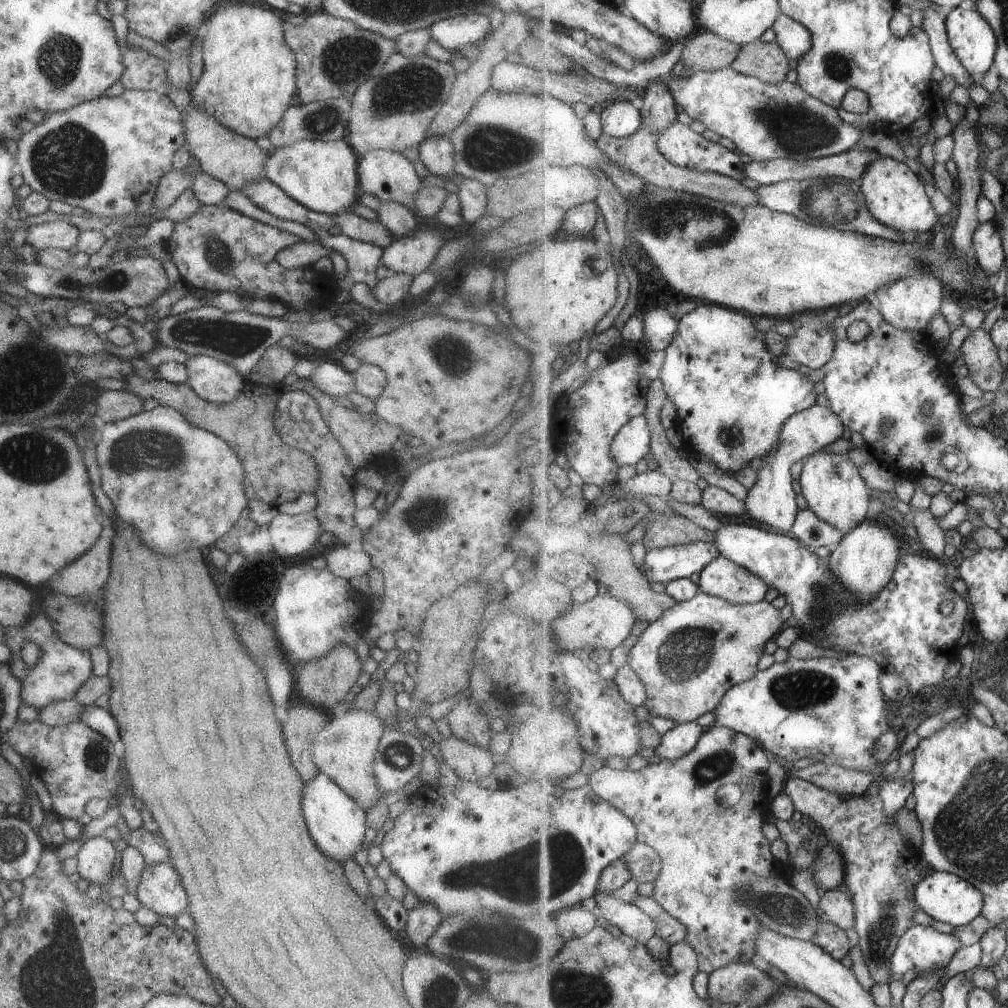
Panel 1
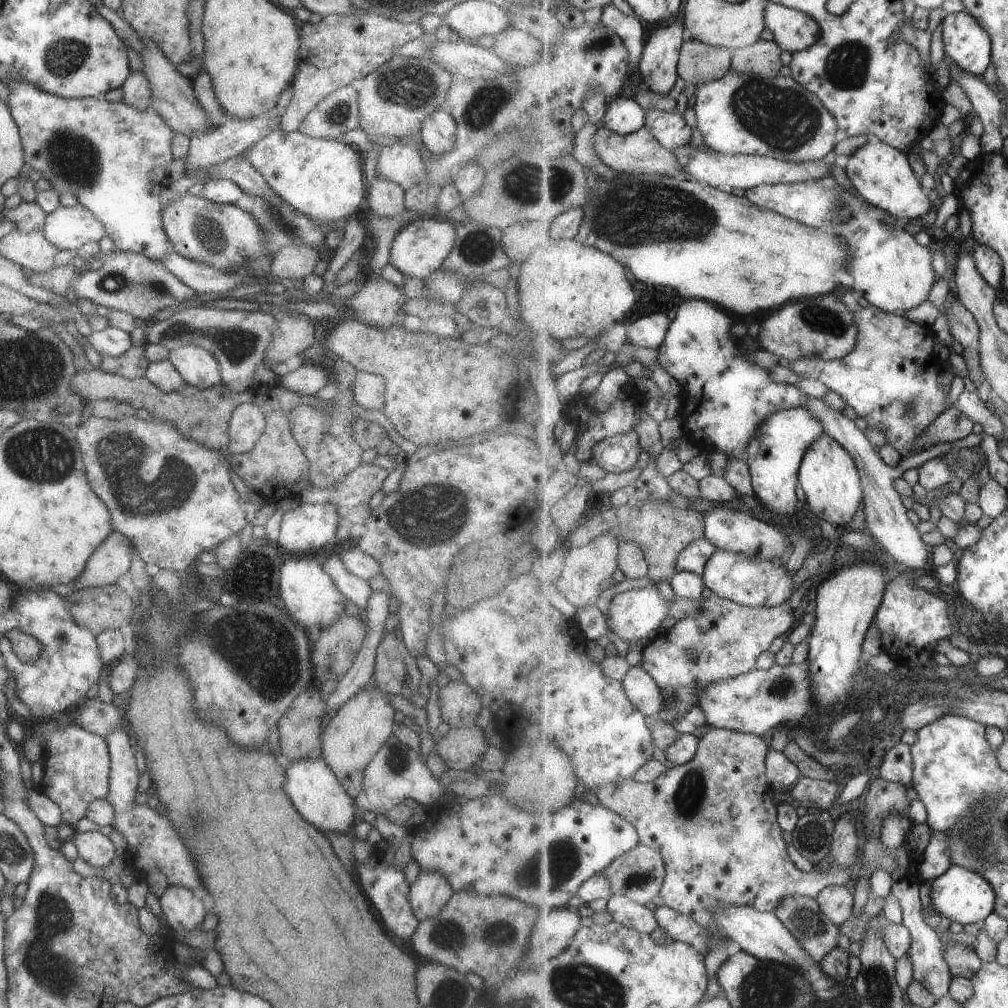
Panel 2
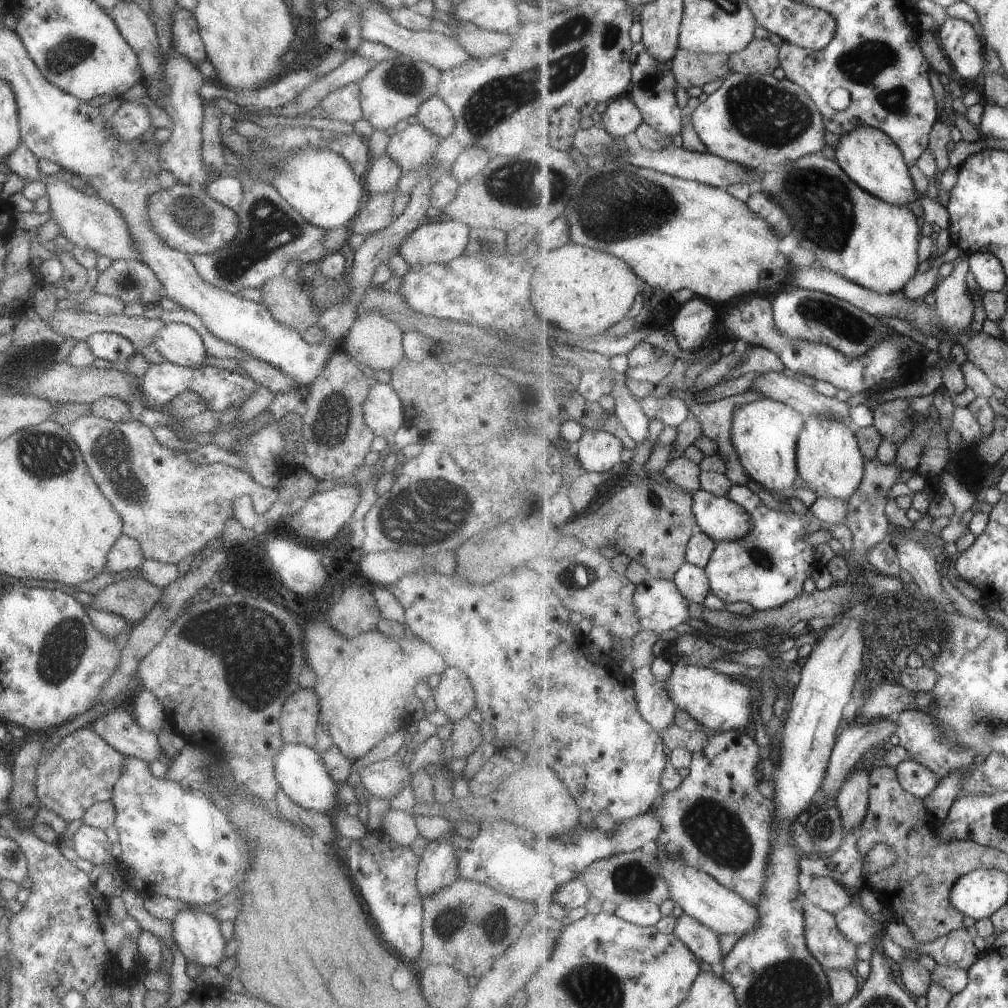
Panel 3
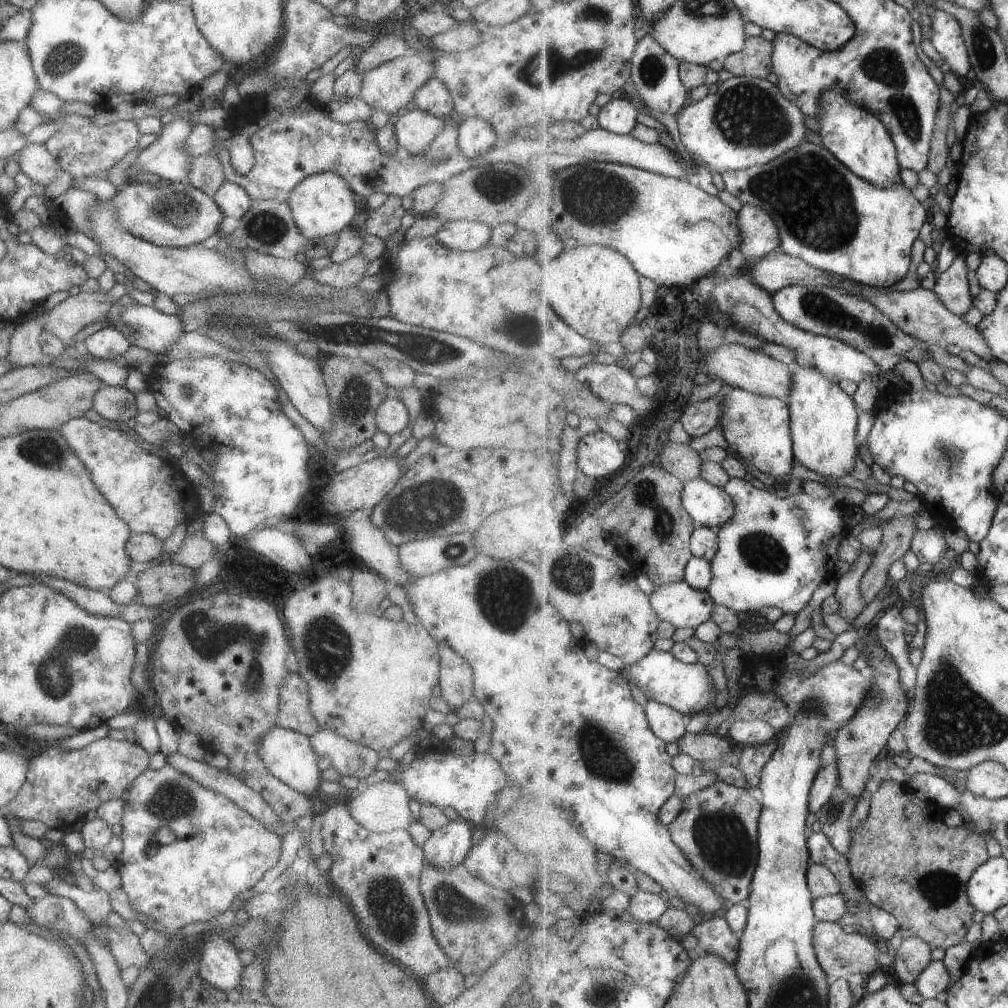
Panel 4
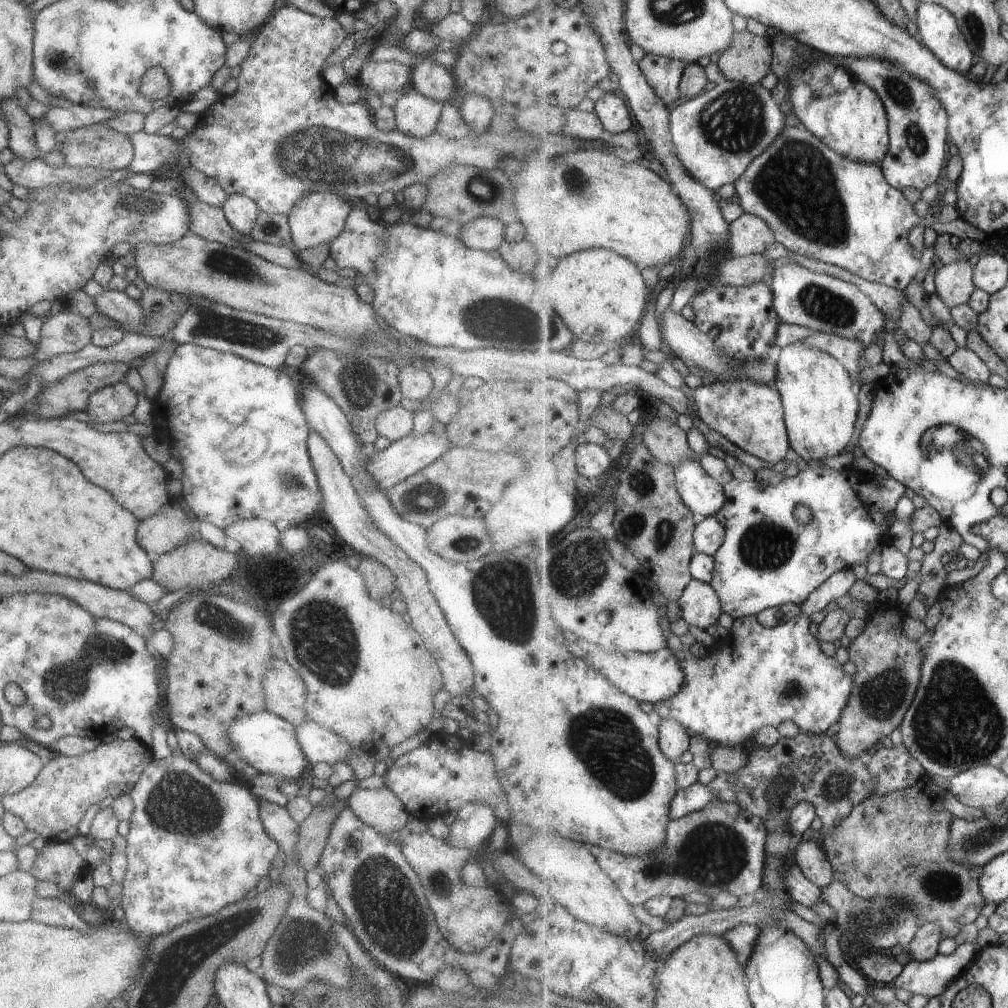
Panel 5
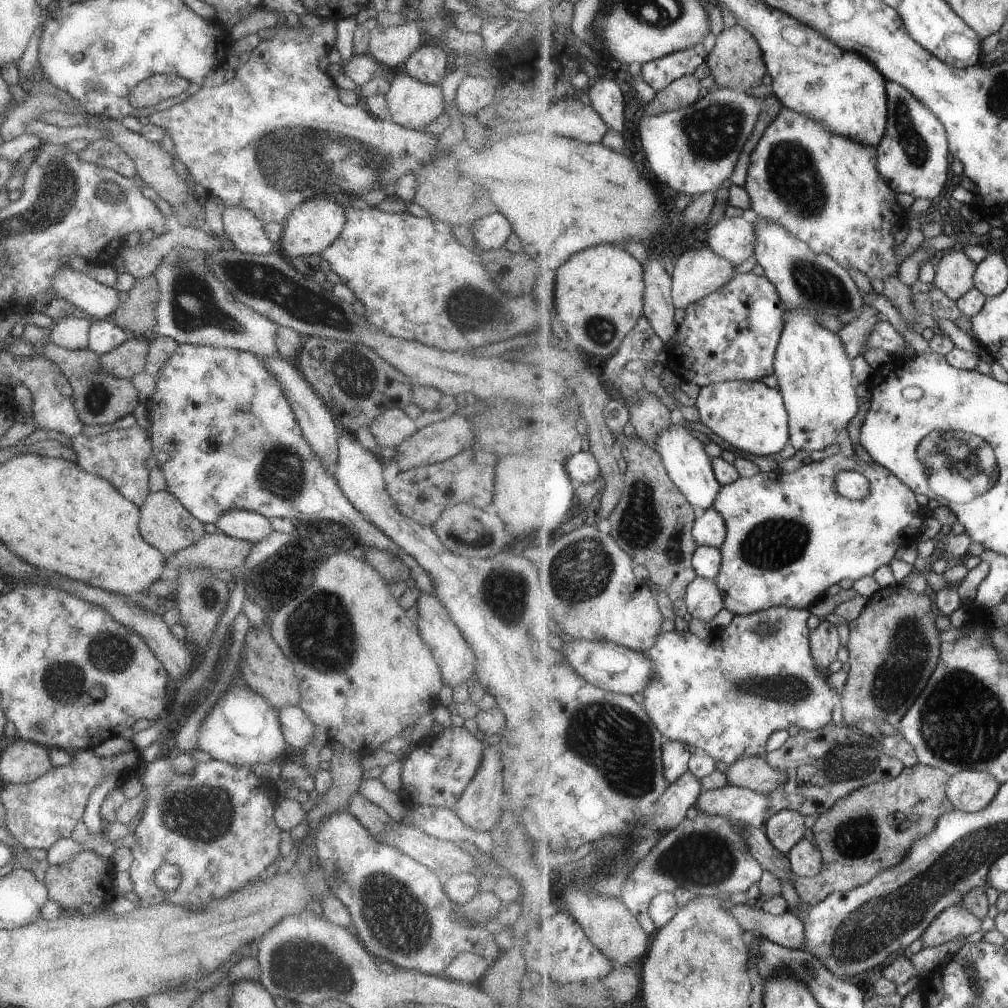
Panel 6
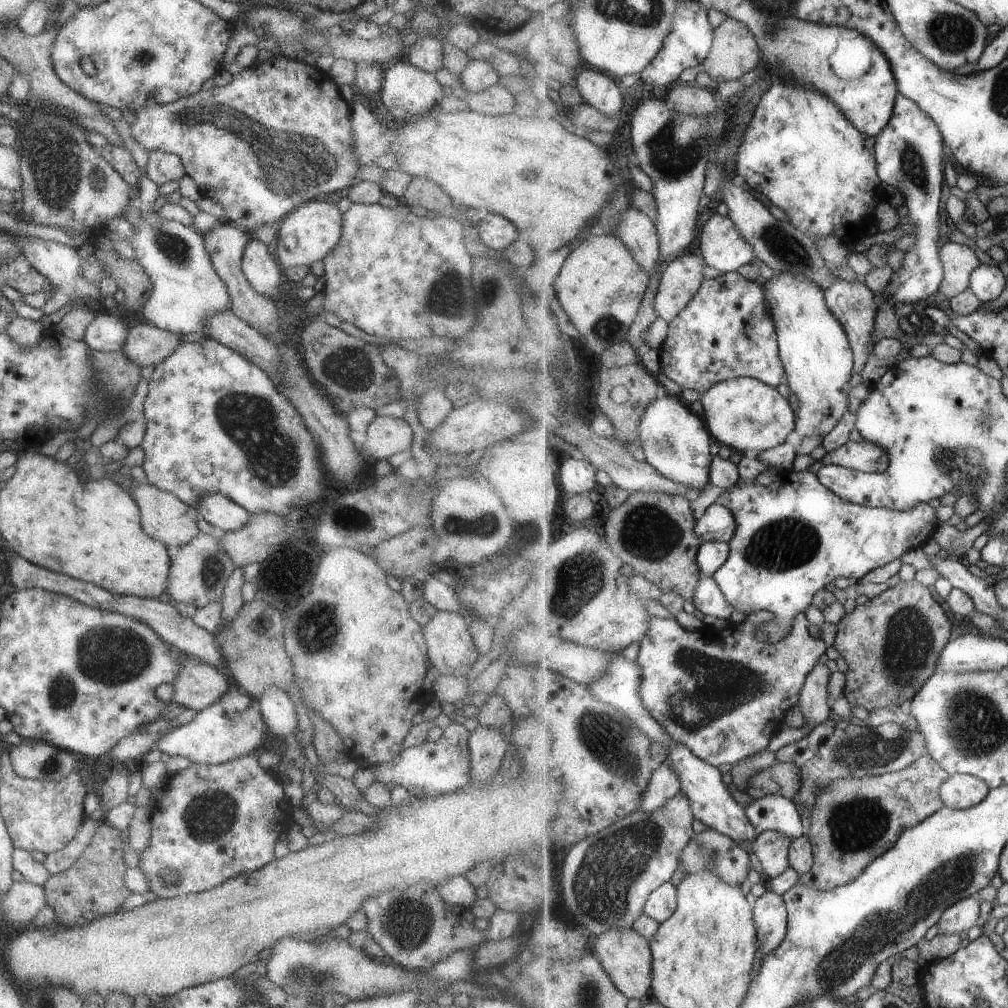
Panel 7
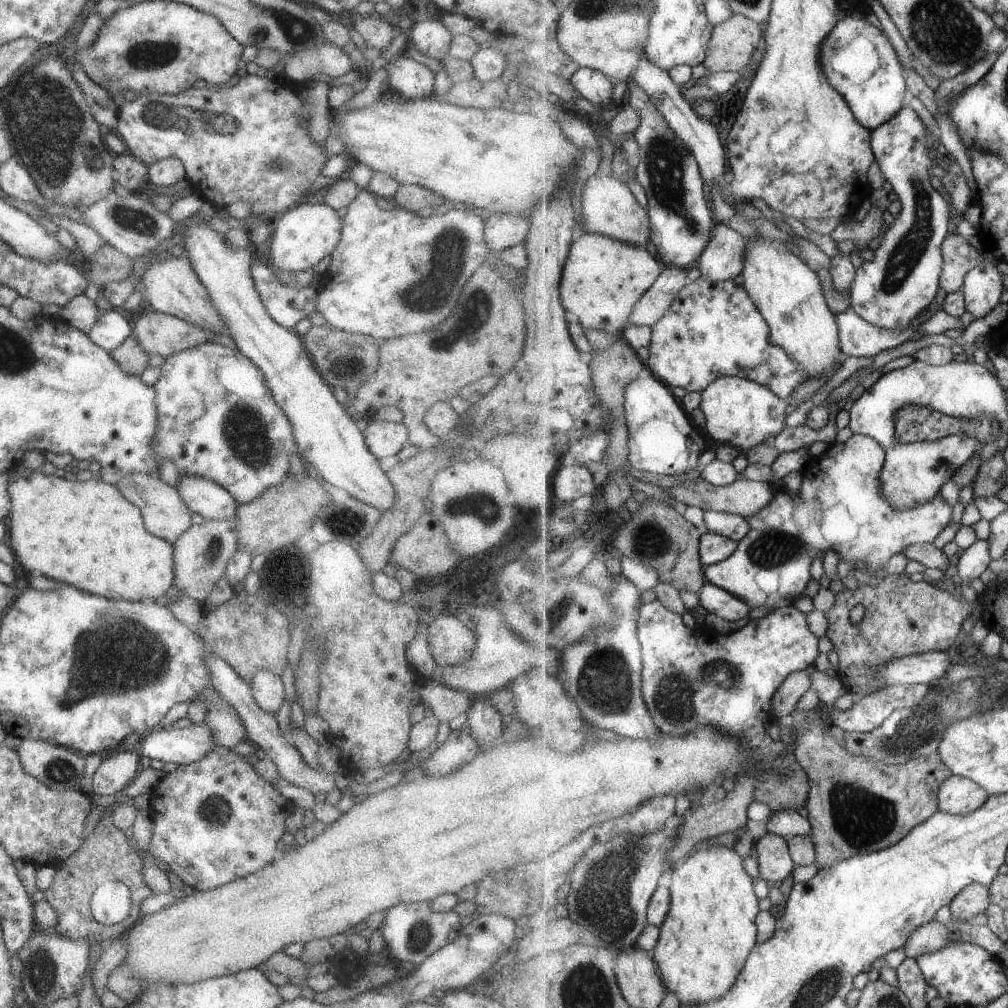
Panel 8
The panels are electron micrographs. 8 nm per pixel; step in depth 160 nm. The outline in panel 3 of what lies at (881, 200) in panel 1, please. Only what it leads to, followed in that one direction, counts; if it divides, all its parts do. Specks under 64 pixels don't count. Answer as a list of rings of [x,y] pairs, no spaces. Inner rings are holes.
[[[859,125],[851,132],[841,134],[833,148],[836,162],[863,191],[891,204],[919,201],[919,193],[913,184],[908,162],[901,148],[883,130],[875,126]]]

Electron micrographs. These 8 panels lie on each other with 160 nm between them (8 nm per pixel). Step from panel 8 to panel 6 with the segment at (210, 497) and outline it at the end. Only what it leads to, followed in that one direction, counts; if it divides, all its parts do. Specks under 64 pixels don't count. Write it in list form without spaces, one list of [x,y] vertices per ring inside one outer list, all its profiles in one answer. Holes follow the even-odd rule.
[[[237,509],[221,514],[214,525],[220,533],[253,544],[263,540],[272,531],[269,519],[254,512]]]

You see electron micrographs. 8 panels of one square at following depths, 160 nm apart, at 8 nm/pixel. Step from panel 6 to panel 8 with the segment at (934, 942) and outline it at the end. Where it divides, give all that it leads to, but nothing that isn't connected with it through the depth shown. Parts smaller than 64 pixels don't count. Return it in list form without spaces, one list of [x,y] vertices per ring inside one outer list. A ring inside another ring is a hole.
[[[973,883],[966,886],[949,904],[952,919],[958,921],[965,920],[969,923],[974,922],[975,916],[979,916],[981,912],[985,913],[985,910],[989,908],[989,904],[992,903],[990,888],[983,886],[979,883]]]

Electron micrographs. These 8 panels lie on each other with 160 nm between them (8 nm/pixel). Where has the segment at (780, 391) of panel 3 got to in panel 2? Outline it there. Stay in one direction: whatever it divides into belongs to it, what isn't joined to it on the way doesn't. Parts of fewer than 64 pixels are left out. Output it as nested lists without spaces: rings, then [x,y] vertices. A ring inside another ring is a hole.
[[[807,396],[807,404],[805,404],[803,408],[809,410],[809,412],[813,412],[813,416],[821,420],[825,433],[829,434],[831,438],[835,438],[841,446],[845,446],[849,454],[856,459],[857,467],[860,468],[862,486],[864,487],[867,531],[875,536],[875,539],[884,547],[884,550],[891,555],[897,564],[903,566],[906,571],[911,571],[918,575],[929,572],[931,566],[933,566],[931,562],[933,552],[933,548],[931,548],[932,545],[923,542],[925,541],[923,534],[919,533],[919,530],[915,528],[915,524],[909,520],[907,508],[905,508],[905,504],[903,504],[899,492],[895,489],[895,480],[901,478],[903,472],[906,470],[916,469],[926,460],[935,457],[940,458],[947,454],[947,452],[951,452],[951,450],[972,448],[973,446],[979,445],[981,434],[969,434],[969,436],[963,438],[963,440],[956,440],[951,443],[938,443],[912,456],[901,457],[898,465],[892,468],[883,462],[883,458],[879,456],[879,452],[877,452],[876,447],[871,443],[871,440],[869,440],[869,436],[857,426],[856,420],[847,418],[847,416],[842,414],[842,410],[831,408],[827,402],[823,401],[823,398],[813,398],[811,396]]]

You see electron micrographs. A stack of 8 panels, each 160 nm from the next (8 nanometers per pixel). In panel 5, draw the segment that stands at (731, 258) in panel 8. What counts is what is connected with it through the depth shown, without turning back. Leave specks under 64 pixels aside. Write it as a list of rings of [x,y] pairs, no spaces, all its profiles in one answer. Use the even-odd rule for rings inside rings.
[[[743,213],[729,226],[729,255],[740,258],[761,255],[775,242],[771,226],[755,215]]]

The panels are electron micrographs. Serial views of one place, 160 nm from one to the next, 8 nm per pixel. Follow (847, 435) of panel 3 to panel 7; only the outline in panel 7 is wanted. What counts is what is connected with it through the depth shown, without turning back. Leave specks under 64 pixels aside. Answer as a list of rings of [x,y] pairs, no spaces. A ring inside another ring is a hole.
[[[774,273],[773,278],[769,280],[766,284],[766,289],[768,294],[768,305],[770,306],[770,313],[776,322],[776,331],[778,334],[778,346],[780,347],[780,357],[784,363],[786,372],[786,384],[790,389],[790,395],[788,396],[789,402],[792,403],[793,410],[796,410],[796,430],[797,434],[800,434],[804,439],[810,438],[811,436],[827,436],[839,422],[841,418],[845,416],[847,408],[849,408],[849,390],[851,390],[851,374],[854,373],[854,352],[847,336],[846,330],[843,328],[843,324],[837,320],[837,317],[831,312],[829,305],[826,301],[826,296],[824,290],[812,282],[807,280],[801,280],[795,278],[791,273]]]

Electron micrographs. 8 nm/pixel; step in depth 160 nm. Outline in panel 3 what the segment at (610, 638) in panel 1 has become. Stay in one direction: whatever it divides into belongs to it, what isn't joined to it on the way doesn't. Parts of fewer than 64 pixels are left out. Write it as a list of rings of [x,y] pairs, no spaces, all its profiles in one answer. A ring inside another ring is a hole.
[[[649,577],[639,585],[635,594],[635,608],[645,630],[661,633],[679,624],[688,623],[689,600],[677,588],[674,581]]]

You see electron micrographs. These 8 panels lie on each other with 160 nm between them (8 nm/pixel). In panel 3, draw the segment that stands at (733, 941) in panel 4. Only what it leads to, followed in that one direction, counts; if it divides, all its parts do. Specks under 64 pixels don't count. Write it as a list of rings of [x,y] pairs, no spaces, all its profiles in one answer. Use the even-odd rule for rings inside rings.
[[[683,913],[677,922],[674,934],[699,960],[711,965],[714,973],[724,975],[724,958],[721,950],[721,934],[701,924],[699,920]]]

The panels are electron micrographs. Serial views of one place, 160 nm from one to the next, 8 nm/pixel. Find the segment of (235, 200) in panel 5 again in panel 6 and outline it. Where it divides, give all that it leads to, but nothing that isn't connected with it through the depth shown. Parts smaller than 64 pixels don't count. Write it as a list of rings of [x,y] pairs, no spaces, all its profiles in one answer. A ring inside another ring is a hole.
[[[225,207],[220,216],[224,236],[240,253],[264,255],[273,250],[264,233],[264,224],[241,207]]]

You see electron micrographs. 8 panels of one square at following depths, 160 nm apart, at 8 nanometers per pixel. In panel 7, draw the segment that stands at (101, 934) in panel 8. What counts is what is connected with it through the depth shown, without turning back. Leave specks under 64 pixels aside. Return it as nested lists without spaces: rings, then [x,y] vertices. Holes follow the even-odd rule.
[[[102,820],[79,858],[69,868],[50,875],[42,884],[46,905],[54,910],[57,923],[62,927],[82,922],[81,916],[87,910],[91,910],[96,917],[121,910],[123,899],[131,893],[123,882],[127,866],[122,857],[124,841],[119,836],[120,831]]]

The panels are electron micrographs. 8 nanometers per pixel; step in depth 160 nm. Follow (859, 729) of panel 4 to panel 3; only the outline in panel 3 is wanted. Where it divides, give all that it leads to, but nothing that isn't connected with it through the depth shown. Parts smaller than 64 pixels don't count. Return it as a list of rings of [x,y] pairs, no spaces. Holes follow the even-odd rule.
[[[857,769],[851,773],[836,798],[841,812],[843,829],[846,834],[855,832],[857,826],[865,821],[870,804],[870,773]]]

